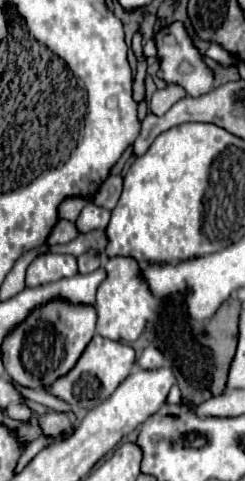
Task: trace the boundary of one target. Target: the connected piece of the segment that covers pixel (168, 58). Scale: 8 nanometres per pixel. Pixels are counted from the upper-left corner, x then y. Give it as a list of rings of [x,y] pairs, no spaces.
[[[173,23],[171,27],[165,27],[159,31],[157,39],[155,39],[157,51],[159,51],[159,59],[161,59],[161,69],[159,69],[159,77],[167,83],[179,83],[181,87],[185,87],[185,91],[191,97],[201,97],[205,93],[211,91],[211,83],[213,83],[213,73],[211,69],[205,65],[205,61],[201,59],[199,51],[193,47],[191,39],[187,37],[187,31],[183,27],[183,23]]]

